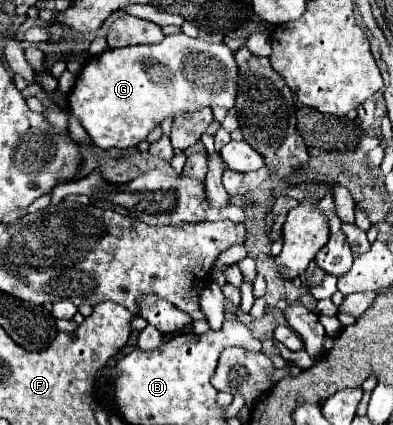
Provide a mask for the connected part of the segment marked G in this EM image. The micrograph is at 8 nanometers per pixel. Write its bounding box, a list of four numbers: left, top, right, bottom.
[70,32,238,148]

